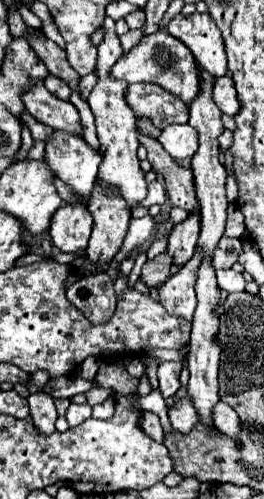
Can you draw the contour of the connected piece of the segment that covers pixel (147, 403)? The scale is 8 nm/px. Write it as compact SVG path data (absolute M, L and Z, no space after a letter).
M155 388L151 394L143 396L143 398L137 402L137 409L154 412L159 416L164 432L167 432L167 434L169 434L169 432L173 432L173 426L171 426L168 416L169 408L165 406L165 400L163 400L163 396L161 396L161 390L159 390L159 388Z

